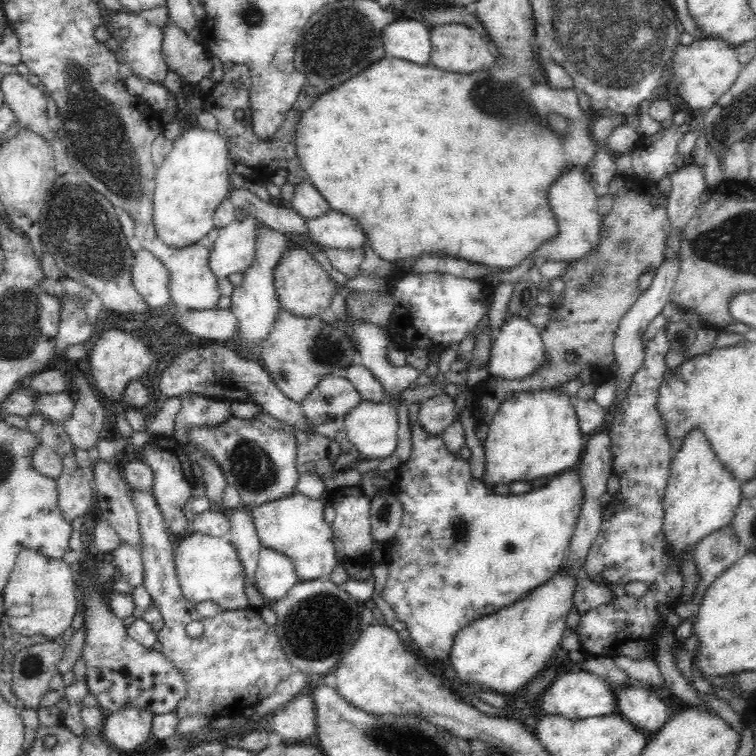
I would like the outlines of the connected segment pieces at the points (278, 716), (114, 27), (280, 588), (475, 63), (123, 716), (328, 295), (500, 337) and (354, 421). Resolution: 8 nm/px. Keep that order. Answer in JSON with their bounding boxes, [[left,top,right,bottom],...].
[[272,694,316,744],[107,9,169,84],[251,548,298,604],[429,24,495,73],[100,707,154,751],[274,246,338,318],[487,316,546,380],[344,400,399,459]]

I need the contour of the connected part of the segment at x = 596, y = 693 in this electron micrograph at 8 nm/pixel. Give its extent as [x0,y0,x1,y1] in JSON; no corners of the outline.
[539,670,616,720]

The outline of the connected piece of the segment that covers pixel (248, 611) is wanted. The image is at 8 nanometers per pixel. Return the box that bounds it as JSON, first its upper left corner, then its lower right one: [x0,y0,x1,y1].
[130,488,294,720]

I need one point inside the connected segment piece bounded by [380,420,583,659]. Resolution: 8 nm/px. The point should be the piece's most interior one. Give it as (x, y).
(461, 552)

